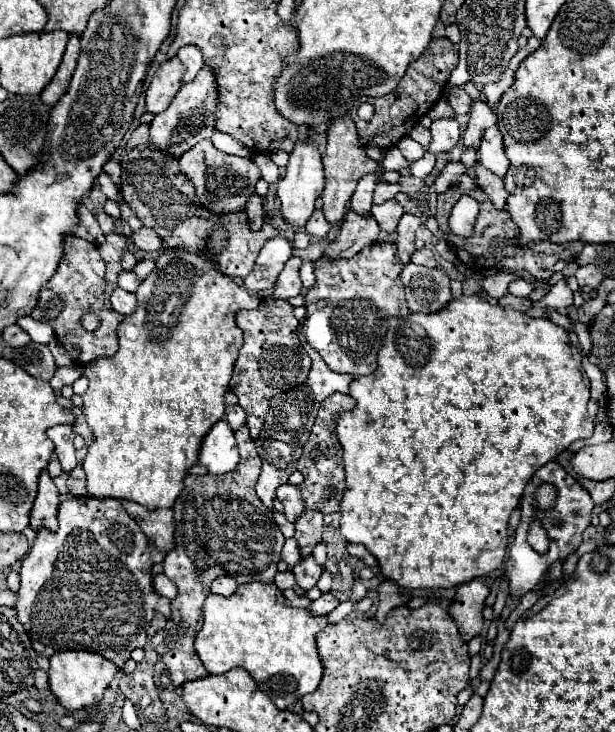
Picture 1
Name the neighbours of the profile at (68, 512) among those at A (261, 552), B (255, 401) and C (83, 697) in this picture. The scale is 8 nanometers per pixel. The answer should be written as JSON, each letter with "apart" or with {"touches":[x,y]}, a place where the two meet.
{"A":{"touches":[171,611]},"B":"apart","C":{"touches":[91,652]}}

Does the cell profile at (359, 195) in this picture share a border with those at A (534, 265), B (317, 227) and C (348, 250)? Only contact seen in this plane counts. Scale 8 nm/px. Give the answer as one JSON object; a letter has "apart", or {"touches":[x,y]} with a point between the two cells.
{"A":"apart","B":"apart","C":{"touches":[358,214]}}

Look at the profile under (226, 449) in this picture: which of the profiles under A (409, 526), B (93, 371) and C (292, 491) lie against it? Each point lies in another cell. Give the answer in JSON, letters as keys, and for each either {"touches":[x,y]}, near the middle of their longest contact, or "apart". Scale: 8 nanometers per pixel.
{"A":"apart","B":{"touches":[203,438]},"C":"apart"}

